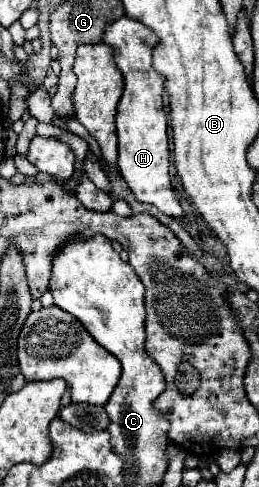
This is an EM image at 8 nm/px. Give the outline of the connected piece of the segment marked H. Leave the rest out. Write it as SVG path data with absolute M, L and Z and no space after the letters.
M128 16L106 26L104 42L112 46L114 60L124 74L124 94L118 104L118 168L136 200L152 204L172 218L184 218L184 210L174 196L170 184L170 144L168 144L168 116L164 112L164 78L152 68L152 50L156 36L142 22Z

